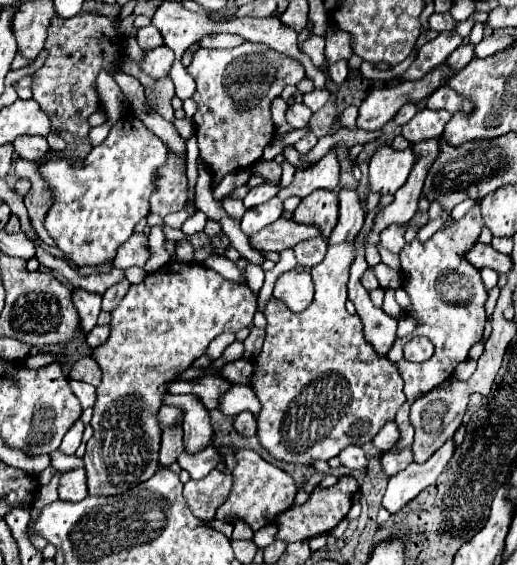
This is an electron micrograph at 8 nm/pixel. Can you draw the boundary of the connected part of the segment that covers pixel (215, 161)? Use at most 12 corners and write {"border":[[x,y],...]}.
{"border":[[268,45],[186,71],[214,189],[274,139],[272,99],[304,67]]}

